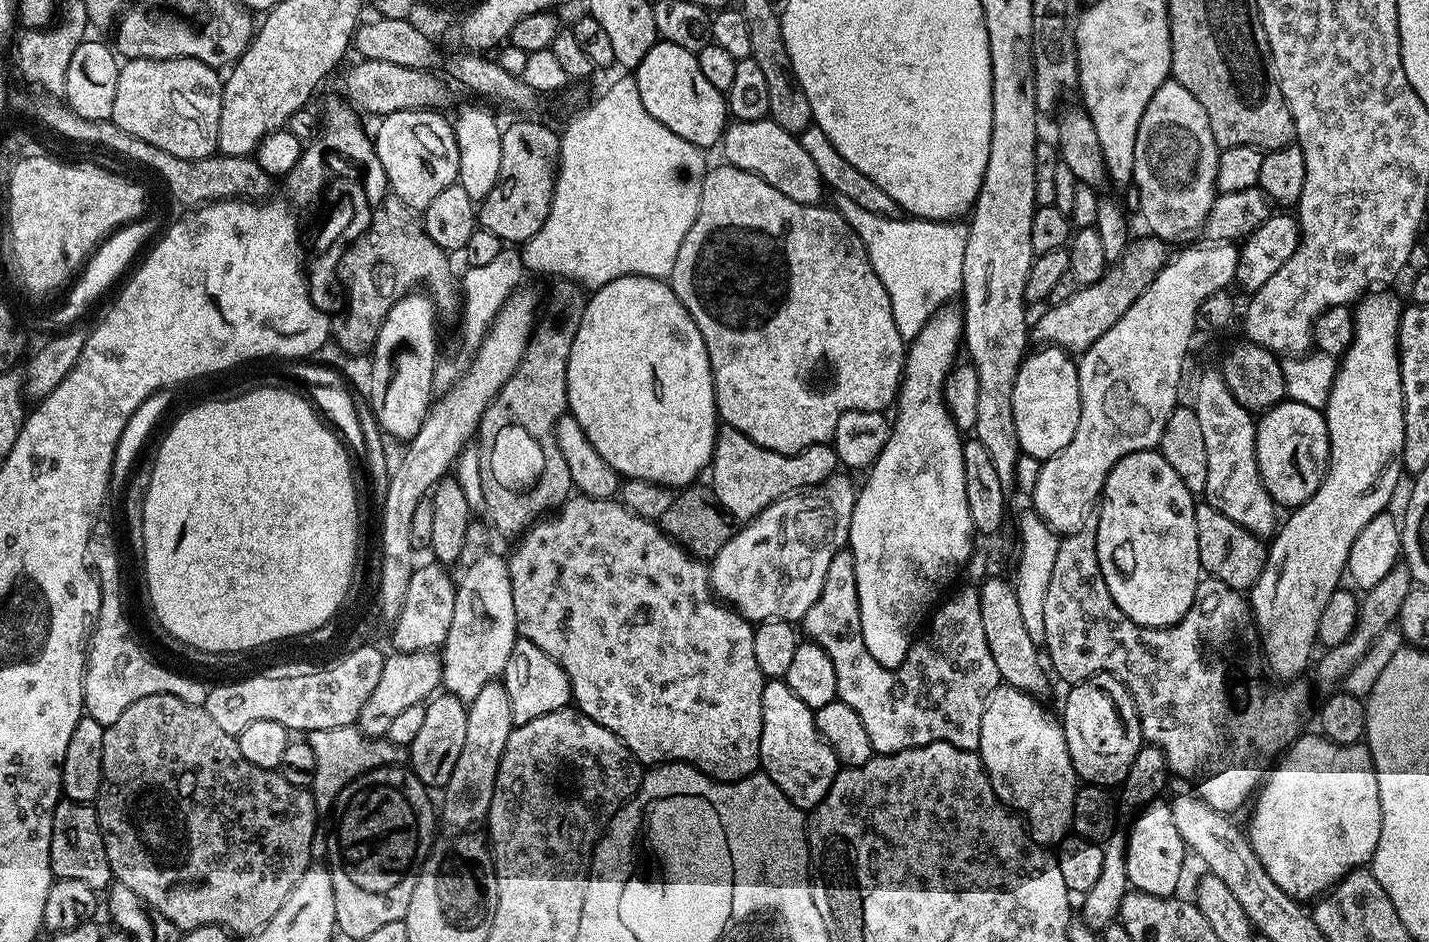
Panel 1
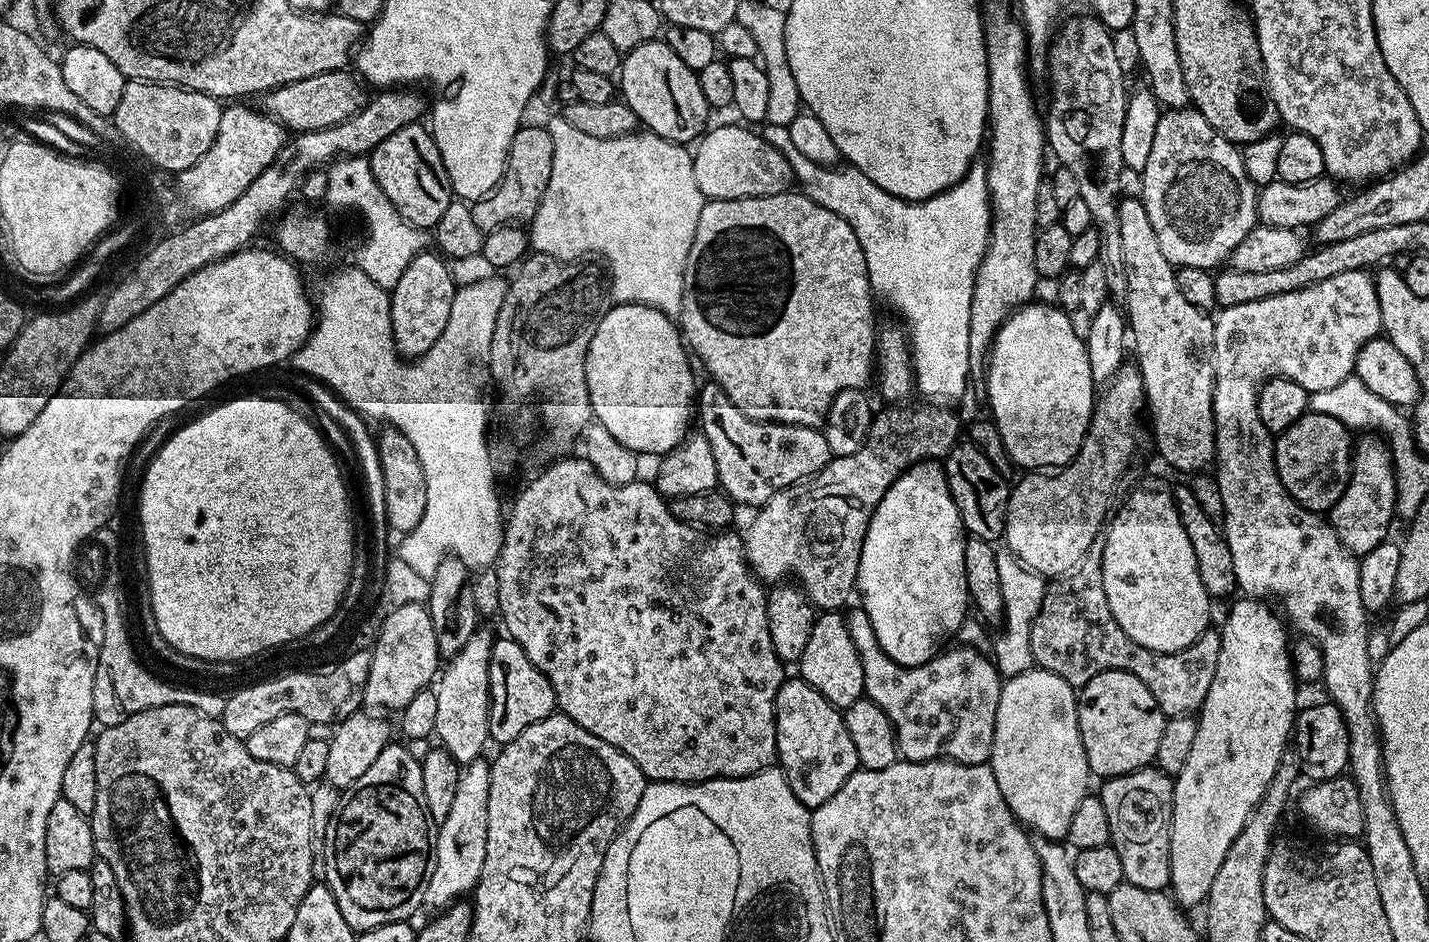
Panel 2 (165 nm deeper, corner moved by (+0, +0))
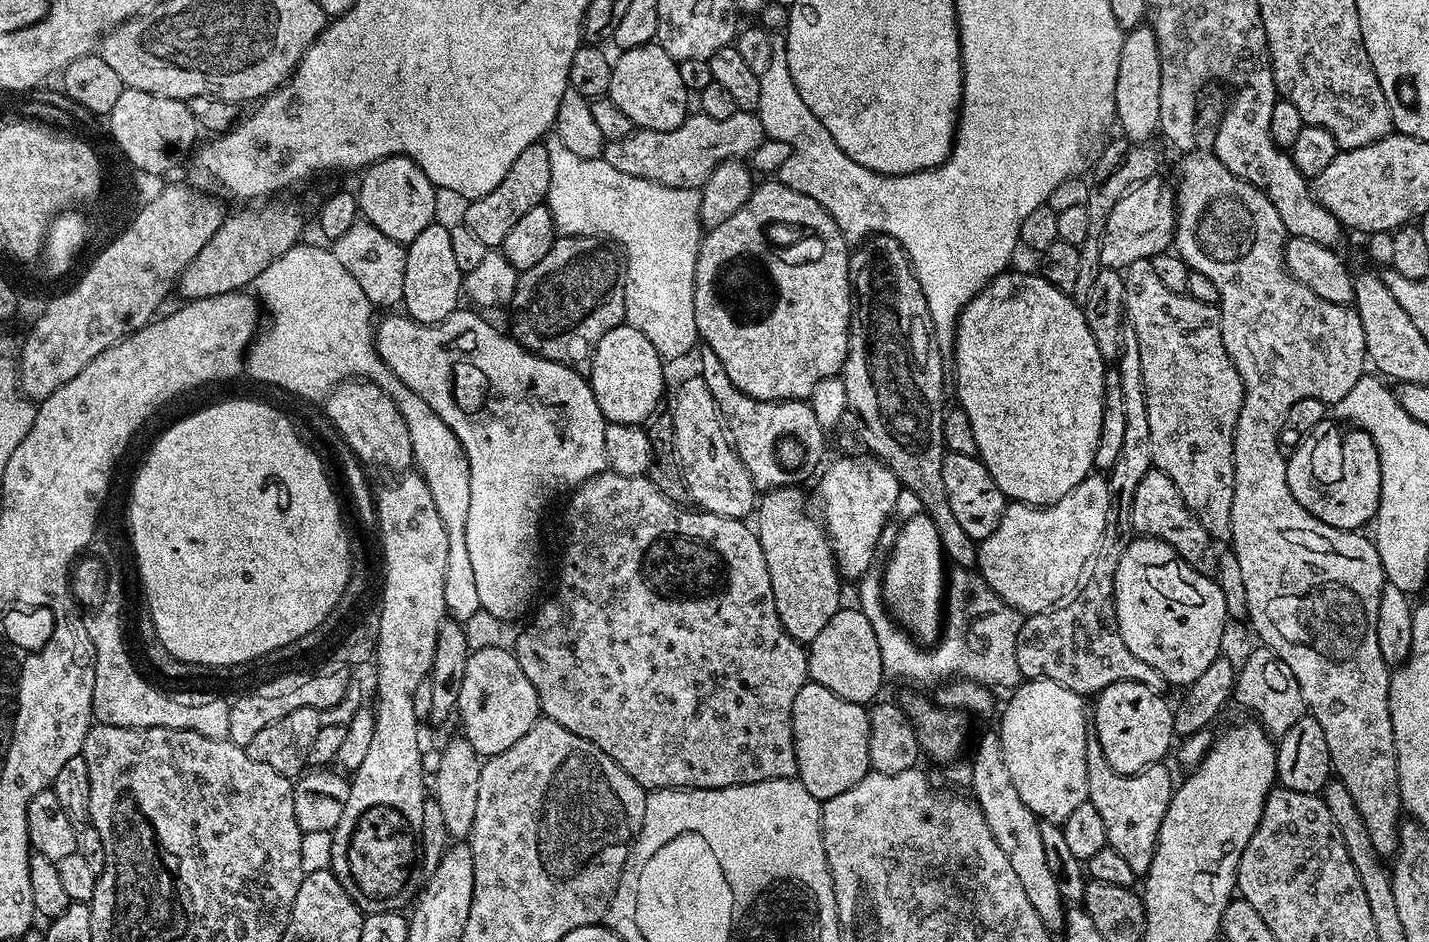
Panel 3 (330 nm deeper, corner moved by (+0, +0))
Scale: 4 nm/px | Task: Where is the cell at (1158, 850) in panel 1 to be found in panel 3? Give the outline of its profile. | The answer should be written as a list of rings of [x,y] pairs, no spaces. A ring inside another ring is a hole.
[[[1095,738],[1086,742],[1086,782],[1088,783],[1088,803],[1098,809],[1098,814],[1106,825],[1107,847],[1118,850],[1118,854],[1134,870],[1137,878],[1147,876],[1150,862],[1154,862],[1158,834],[1162,818],[1172,801],[1174,780],[1168,773],[1167,763],[1152,764],[1133,776],[1118,774],[1106,762],[1102,746]]]

